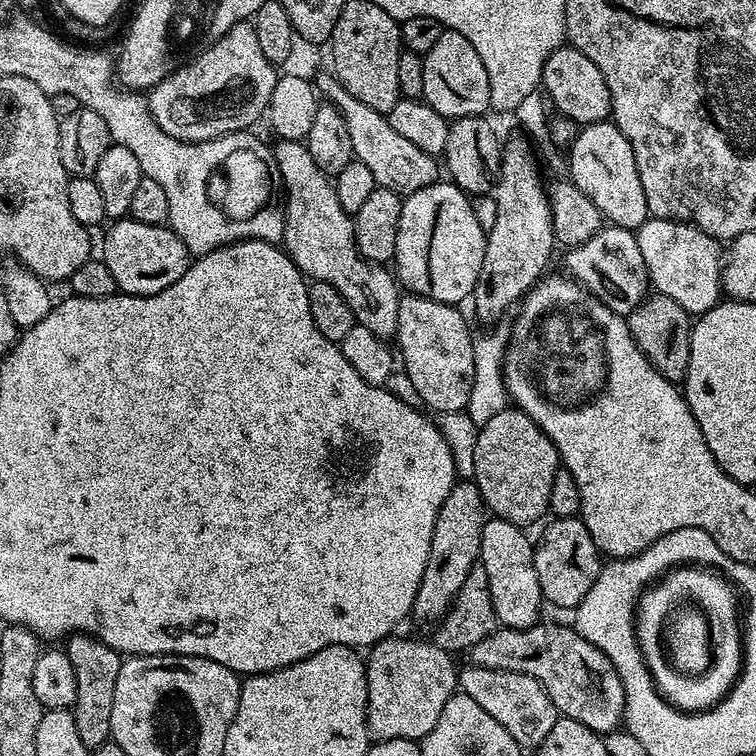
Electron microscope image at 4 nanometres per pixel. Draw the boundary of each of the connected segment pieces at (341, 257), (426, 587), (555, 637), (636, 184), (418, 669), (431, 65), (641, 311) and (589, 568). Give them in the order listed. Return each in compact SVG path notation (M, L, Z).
M277 139L275 143L276 164L274 160L274 168L278 173L278 180L280 176L279 183L282 185L282 207L284 209L282 247L284 251L298 265L309 281L321 280L334 286L334 290L338 290L338 294L342 294L342 298L346 298L346 306L350 306L350 310L354 310L357 324L366 326L366 330L378 334L378 338L391 341L398 330L398 306L402 295L395 275L387 267L369 264L361 256L356 245L356 225L353 217L346 210L342 210L342 202L338 202L333 177L318 170L314 158L310 158L307 143L282 139Z
M461 479L446 494L434 522L434 534L430 542L430 554L426 558L426 570L422 574L418 594L412 604L412 616L422 622L437 623L443 619L453 599L466 582L466 574L480 558L480 535L486 519L484 499L478 486L471 479Z
M538 622L529 628L496 627L493 632L486 634L486 638L482 638L482 642L474 642L474 646L468 649L467 663L489 670L516 671L518 674L529 675L545 688L560 716L574 718L582 722L582 726L590 726L590 730L601 734L609 734L608 732L614 731L616 727L619 729L624 719L622 682L606 654L602 654L598 646L590 646L590 642L586 642L586 638L582 638L582 634L578 634L575 627L544 623Z
M605 122L583 125L577 131L576 137L572 139L568 154L569 173L567 172L567 175L572 183L578 186L578 190L582 190L582 194L586 194L586 198L590 198L590 202L594 202L594 206L598 206L601 217L609 225L635 230L649 219L646 198L642 194L642 178L638 178L638 166L634 162L634 150L628 139L616 129L615 124Z
M393 634L385 639L379 640L377 644L371 645L370 651L366 656L366 686L368 687L368 709L366 718L368 719L368 735L373 741L382 740L415 740L417 742L424 739L430 730L434 730L438 723L438 717L442 714L442 706L452 697L458 688L458 665L456 666L453 653L442 650L431 639L428 640L403 640L400 634Z
M443 30L434 46L423 55L423 58L422 99L434 110L438 110L438 114L442 114L445 120L451 122L467 116L484 116L492 108L490 78L486 74L486 66L482 66L482 58L478 58L478 50L474 50L474 46L470 46L470 42L466 42L466 38L462 38L462 34Z
M654 292L646 296L626 319L631 337L647 360L668 381L675 384L683 383L690 362L691 315L684 311L674 298Z
M562 516L549 519L540 541L535 541L534 570L538 570L538 586L540 595L556 608L575 610L586 598L590 586L594 586L594 578L598 578L602 567L602 553L596 547L594 538L590 538L590 530L586 530L583 520L575 516Z

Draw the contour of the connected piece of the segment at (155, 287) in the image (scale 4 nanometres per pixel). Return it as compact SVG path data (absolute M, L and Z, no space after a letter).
M120 218L104 236L102 259L114 274L117 289L126 296L157 296L162 290L174 286L186 274L190 253L171 228L159 224L150 226L131 218Z

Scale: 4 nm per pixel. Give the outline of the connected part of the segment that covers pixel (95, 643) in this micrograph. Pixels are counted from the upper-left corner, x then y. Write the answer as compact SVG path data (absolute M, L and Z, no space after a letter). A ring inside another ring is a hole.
M73 634L67 637L66 644L68 657L78 678L76 703L72 705L70 711L74 718L74 726L78 726L82 742L91 750L100 744L109 743L112 734L110 710L114 710L114 685L118 682L122 656L110 646L106 646L106 642L93 636Z

